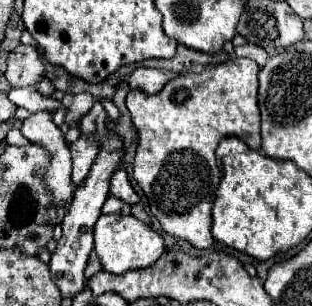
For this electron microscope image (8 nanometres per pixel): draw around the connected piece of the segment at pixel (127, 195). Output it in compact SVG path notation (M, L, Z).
M118 168L118 170L114 172L114 176L112 176L112 180L110 180L110 194L116 196L116 198L120 198L120 200L126 202L126 204L138 204L138 202L140 202L140 198L138 198L138 194L134 192L134 188L132 188L132 184L130 184L128 174L126 174L124 168Z

